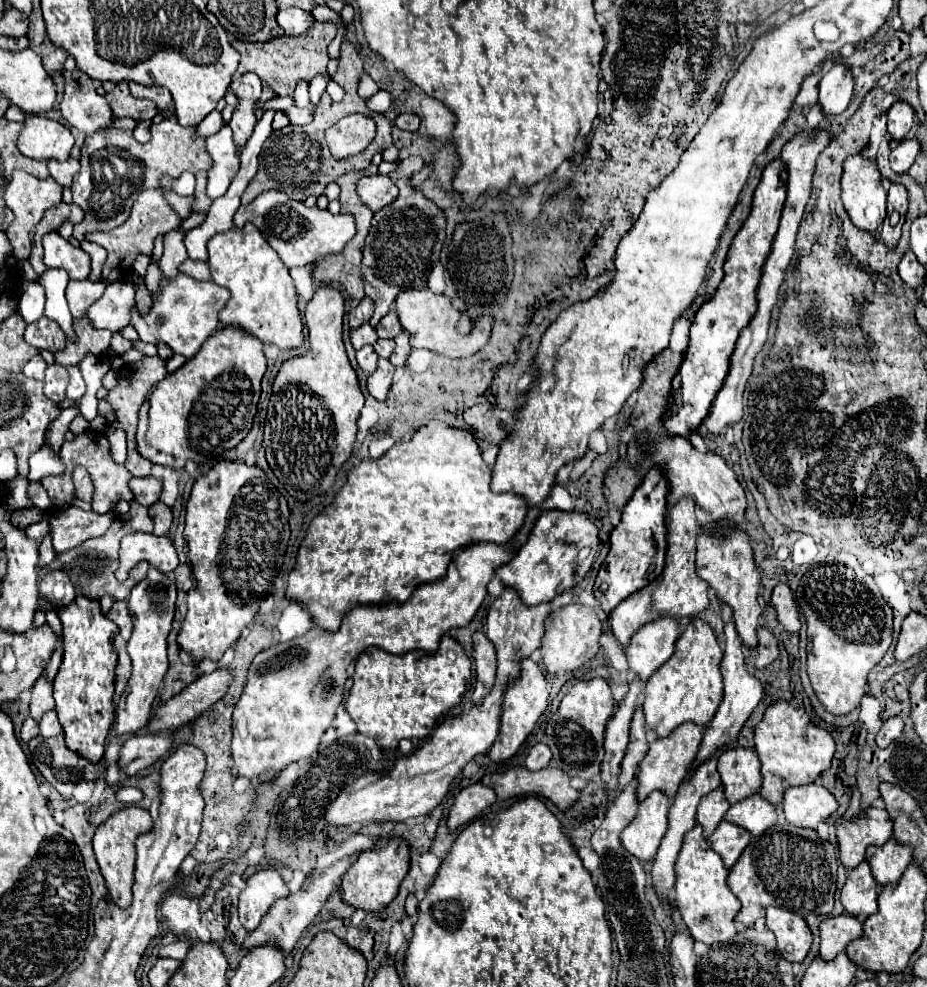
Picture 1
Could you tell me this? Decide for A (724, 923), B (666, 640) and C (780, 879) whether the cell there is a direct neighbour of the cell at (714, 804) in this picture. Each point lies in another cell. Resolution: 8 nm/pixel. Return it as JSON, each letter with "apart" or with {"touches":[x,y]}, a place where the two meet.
{"A":{"touches":[701,829]},"B":"apart","C":"apart"}

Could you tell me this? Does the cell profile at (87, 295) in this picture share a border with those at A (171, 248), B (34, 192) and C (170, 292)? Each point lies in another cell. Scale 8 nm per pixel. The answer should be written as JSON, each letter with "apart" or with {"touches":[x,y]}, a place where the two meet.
{"A":"apart","B":"apart","C":"apart"}

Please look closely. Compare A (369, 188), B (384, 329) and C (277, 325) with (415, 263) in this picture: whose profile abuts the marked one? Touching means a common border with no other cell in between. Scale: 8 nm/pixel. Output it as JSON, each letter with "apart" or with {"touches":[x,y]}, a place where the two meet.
{"A":{"touches":[395,198]},"B":{"touches":[382,317]},"C":"apart"}

